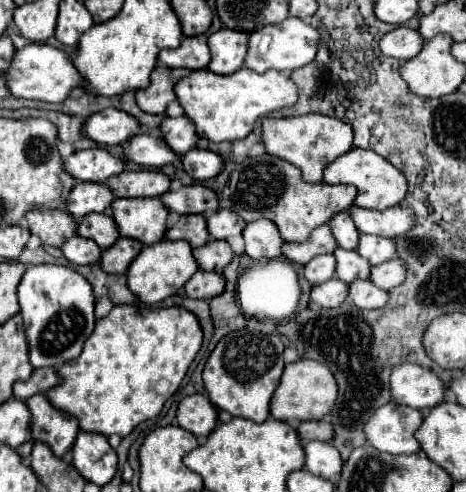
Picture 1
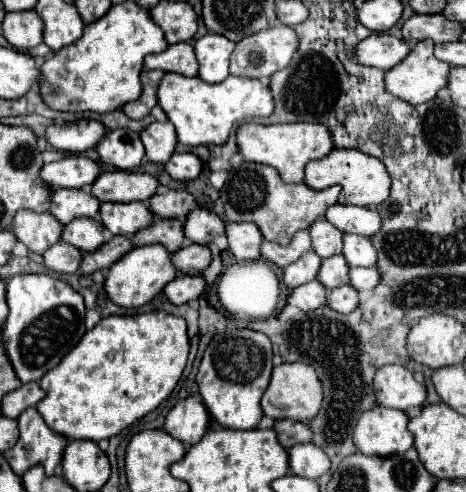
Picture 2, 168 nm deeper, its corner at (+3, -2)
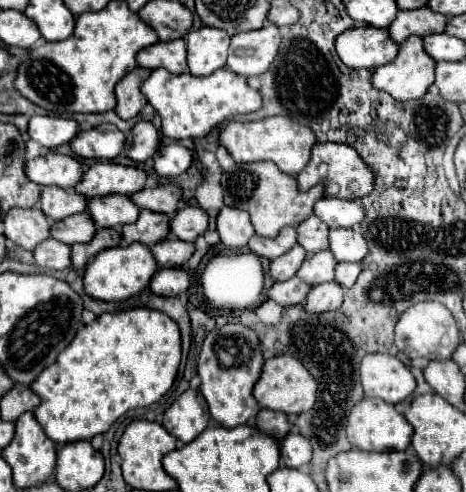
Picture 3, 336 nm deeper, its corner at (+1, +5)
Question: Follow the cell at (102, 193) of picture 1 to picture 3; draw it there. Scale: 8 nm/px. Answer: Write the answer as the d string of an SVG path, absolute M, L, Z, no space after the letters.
M44 187L40 197L40 209L52 219L66 219L74 213L82 213L86 209L88 197L82 197L82 193L74 193L74 189L62 189L62 187Z

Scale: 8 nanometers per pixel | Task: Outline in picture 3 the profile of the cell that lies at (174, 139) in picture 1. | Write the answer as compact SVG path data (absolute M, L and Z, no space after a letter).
M138 121L132 129L132 137L124 153L134 161L146 161L158 151L160 137L162 131L152 121Z

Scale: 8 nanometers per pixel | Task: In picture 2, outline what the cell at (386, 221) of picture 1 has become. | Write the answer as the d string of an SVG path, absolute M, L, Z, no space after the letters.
M334 204L326 210L324 216L340 232L354 232L370 238L380 230L380 214L372 208Z

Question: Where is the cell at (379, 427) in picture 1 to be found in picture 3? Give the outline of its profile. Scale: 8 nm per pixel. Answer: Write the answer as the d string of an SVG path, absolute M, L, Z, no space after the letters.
M364 397L350 411L348 423L346 423L346 433L348 433L348 441L352 443L354 449L362 449L362 451L392 451L392 449L404 451L404 449L408 449L408 445L412 441L414 429L406 421L406 417L394 409L392 403L386 403L382 399Z

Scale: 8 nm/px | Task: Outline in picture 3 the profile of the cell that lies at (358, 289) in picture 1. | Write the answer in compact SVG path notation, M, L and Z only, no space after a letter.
M332 281L332 283L314 285L308 293L304 307L310 313L322 313L322 311L338 309L342 305L342 301L344 301L344 287L340 287L336 281Z

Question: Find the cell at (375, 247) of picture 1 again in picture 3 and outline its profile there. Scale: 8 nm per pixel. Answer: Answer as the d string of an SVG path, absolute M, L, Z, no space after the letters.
M330 229L330 251L336 261L362 261L368 255L366 239L358 229Z

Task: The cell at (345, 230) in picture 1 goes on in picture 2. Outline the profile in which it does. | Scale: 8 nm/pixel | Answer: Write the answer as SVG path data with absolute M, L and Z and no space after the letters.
M318 218L310 228L310 238L312 238L312 250L320 256L320 258L328 258L334 254L340 254L340 240L342 240L342 232L336 232L336 228L332 228L332 224L328 224L328 220Z

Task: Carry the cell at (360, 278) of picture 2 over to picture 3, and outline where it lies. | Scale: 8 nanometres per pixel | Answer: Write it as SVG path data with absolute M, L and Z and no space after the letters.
M338 263L336 265L336 283L340 283L342 287L352 287L360 273L362 273L360 263Z

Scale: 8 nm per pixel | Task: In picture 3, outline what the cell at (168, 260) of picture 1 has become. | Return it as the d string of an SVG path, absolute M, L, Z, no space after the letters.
M130 243L130 245L118 245L104 249L94 257L92 263L88 263L84 271L84 289L90 297L100 301L126 301L140 291L144 291L154 273L158 271L158 261L154 259L152 251L142 243Z

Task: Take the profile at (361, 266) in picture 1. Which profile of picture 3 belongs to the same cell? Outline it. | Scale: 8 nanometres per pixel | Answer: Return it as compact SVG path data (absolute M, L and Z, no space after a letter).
M330 249L318 251L304 261L304 265L298 271L298 277L304 279L308 285L320 285L326 281L334 281L334 265L336 261Z

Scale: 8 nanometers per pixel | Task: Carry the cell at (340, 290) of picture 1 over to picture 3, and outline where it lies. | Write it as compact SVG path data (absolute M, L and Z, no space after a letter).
M292 277L288 281L274 283L274 287L268 291L268 297L284 307L290 307L306 301L308 291L310 291L310 285L306 285L306 281L302 281L300 277Z

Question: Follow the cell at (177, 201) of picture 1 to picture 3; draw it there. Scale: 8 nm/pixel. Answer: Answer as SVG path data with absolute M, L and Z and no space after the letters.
M168 183L168 185L158 185L154 189L142 189L142 193L134 193L130 195L130 199L140 209L150 209L150 211L174 217L182 201L182 189L174 183Z

